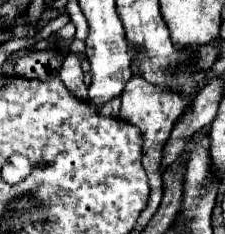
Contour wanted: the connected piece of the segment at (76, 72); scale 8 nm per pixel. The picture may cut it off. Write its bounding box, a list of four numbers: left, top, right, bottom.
[59,53,87,99]

